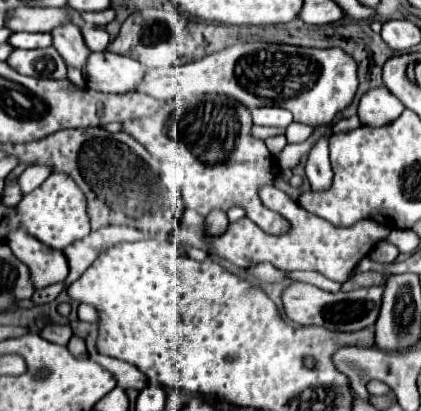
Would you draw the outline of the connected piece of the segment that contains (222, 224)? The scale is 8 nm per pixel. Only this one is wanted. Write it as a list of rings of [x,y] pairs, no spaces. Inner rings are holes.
[[[212,211],[208,217],[206,217],[206,225],[204,225],[204,233],[210,235],[210,237],[218,237],[226,231],[228,227],[228,219],[226,219],[226,213],[224,211]]]

